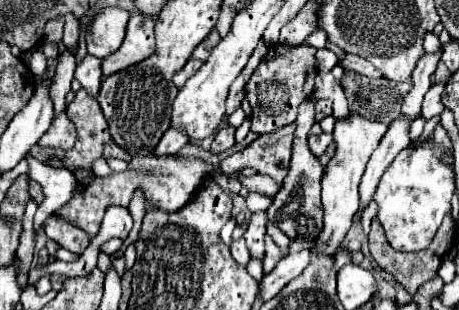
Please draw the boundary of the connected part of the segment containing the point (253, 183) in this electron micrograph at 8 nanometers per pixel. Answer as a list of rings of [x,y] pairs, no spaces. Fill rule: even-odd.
[[[229,173],[225,175],[229,179],[237,179],[249,193],[259,193],[259,195],[265,195],[265,197],[271,197],[275,199],[275,195],[279,193],[279,189],[283,187],[281,183],[277,183],[273,177],[267,177],[267,175],[253,175],[253,177],[243,177],[239,173]]]

